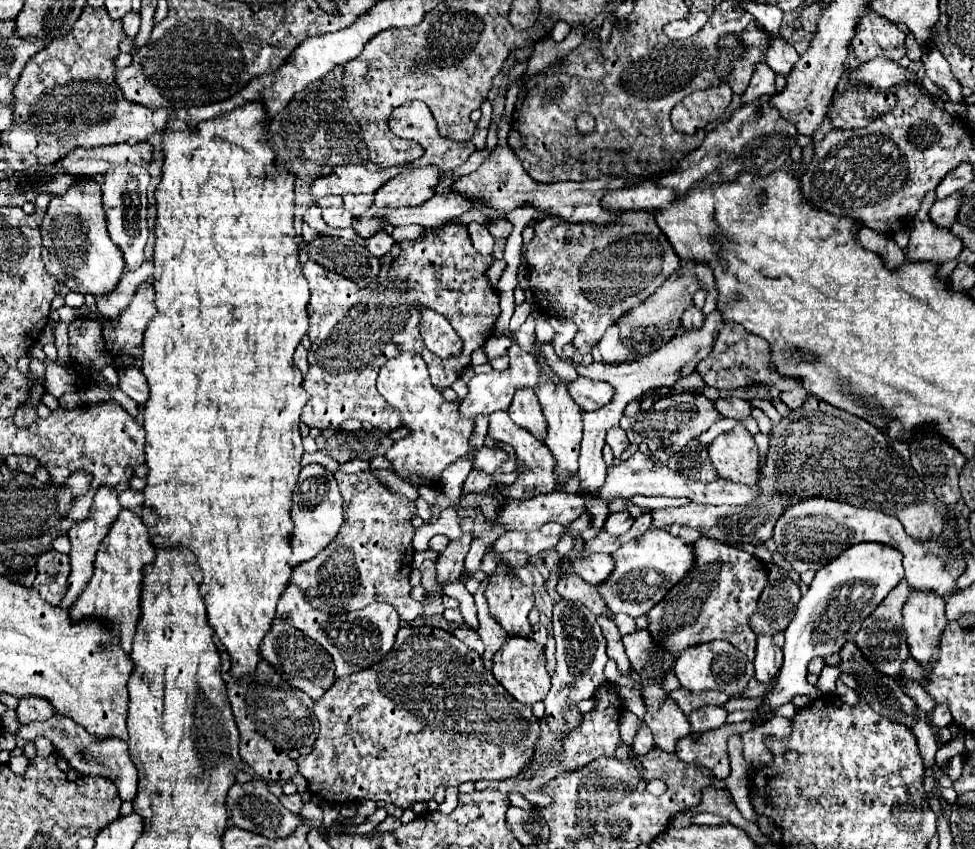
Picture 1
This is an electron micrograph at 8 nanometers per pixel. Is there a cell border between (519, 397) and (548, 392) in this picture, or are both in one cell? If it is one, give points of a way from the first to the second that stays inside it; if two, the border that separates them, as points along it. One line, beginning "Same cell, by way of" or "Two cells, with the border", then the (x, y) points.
Two cells, with the border (534, 389), (534, 392), (537, 396), (537, 401), (540, 401), (541, 409), (543, 410), (545, 421), (547, 422), (547, 435), (545, 437), (545, 443)

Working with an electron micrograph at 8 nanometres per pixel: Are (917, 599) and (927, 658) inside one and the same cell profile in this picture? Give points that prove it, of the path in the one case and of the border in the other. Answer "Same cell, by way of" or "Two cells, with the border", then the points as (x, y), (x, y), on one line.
Same cell, by way of (918, 636)

